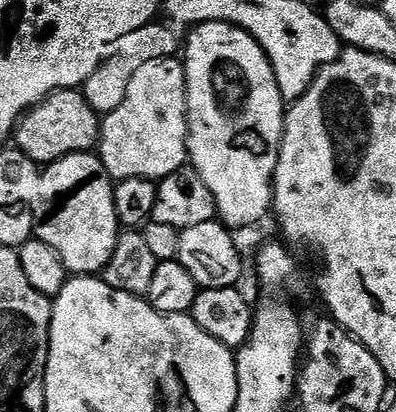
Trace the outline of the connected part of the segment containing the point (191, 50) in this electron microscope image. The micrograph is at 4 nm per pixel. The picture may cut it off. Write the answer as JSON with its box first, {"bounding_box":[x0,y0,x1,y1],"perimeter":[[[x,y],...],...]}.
{"bounding_box":[181,23,285,229],"perimeter":[[[200,23],[188,35],[191,36],[188,39],[186,36],[185,50],[182,52],[181,58],[185,69],[185,77],[187,78],[187,153],[189,163],[201,177],[201,181],[205,181],[205,185],[209,185],[209,193],[213,193],[215,198],[215,209],[218,218],[231,229],[251,227],[254,223],[261,222],[266,215],[268,218],[273,207],[273,184],[279,146],[283,140],[285,100],[281,89],[277,85],[277,77],[273,73],[273,65],[269,61],[269,57],[261,49],[259,42],[248,31],[242,31],[240,27],[234,27],[231,23]]]}

